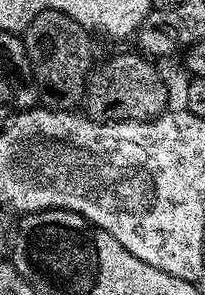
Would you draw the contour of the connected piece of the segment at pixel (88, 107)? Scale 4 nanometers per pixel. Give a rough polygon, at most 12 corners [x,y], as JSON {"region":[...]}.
{"region":[[117,54],[90,73],[93,122],[152,122],[169,90],[146,55]]}

